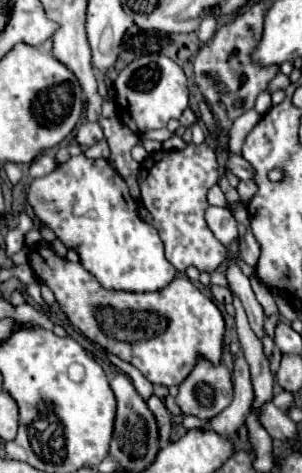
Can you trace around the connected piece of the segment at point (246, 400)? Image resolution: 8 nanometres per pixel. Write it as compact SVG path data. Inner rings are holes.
M239 352L235 360L235 370L233 370L233 384L235 384L235 398L233 402L219 414L215 420L207 424L207 428L225 434L229 438L235 438L237 428L245 420L247 412L251 410L253 404L253 384L251 384L251 372L245 356Z

